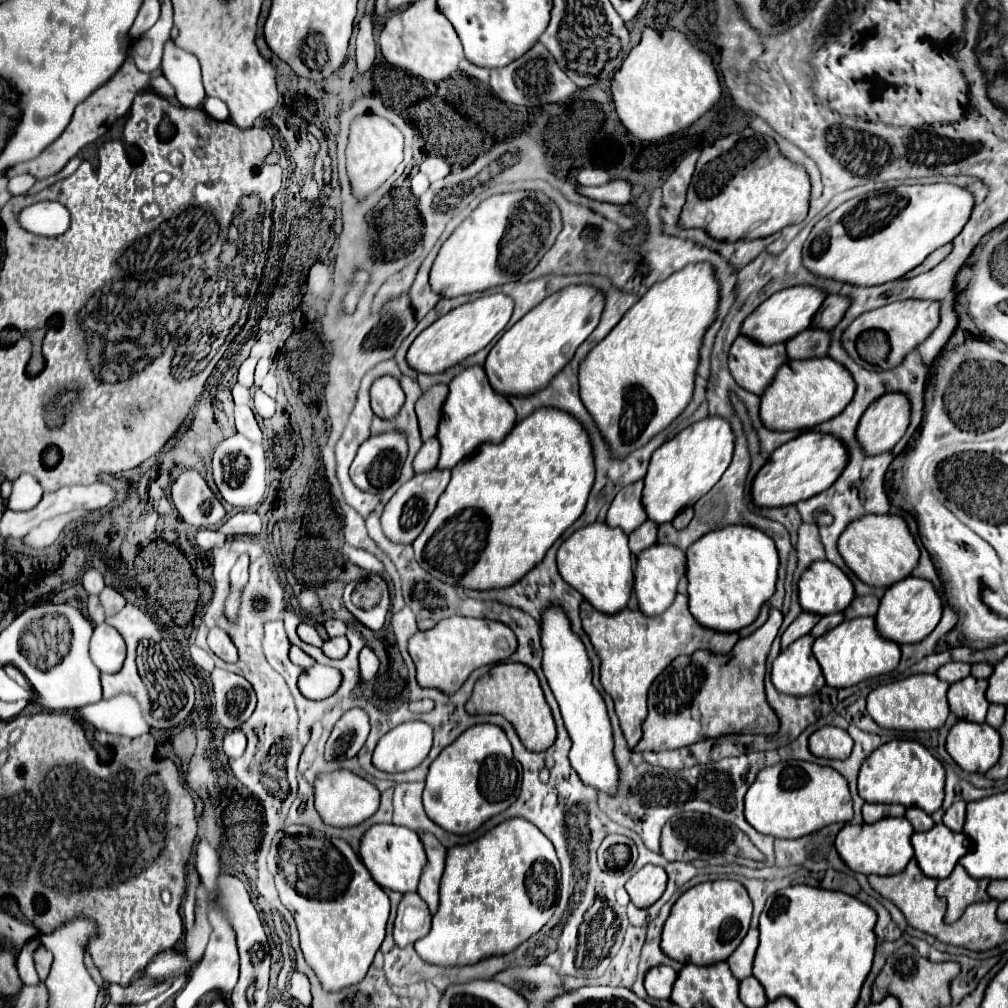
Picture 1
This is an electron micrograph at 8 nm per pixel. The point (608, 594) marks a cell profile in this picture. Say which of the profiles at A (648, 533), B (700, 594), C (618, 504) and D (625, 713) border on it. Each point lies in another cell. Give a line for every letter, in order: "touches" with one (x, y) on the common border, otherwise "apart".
A: touches (629, 545)
B: apart
C: touches (616, 527)
D: touches (602, 610)

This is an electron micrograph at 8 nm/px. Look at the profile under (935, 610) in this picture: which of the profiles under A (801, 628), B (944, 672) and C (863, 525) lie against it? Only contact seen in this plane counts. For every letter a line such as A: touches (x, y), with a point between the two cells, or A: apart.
A: apart
B: apart
C: touches (898, 580)

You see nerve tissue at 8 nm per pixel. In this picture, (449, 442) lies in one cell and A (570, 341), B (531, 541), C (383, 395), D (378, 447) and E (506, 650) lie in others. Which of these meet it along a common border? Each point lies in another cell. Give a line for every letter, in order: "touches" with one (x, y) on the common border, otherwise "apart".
A: touches (491, 383)
B: touches (484, 442)
C: apart
D: apart
E: apart

